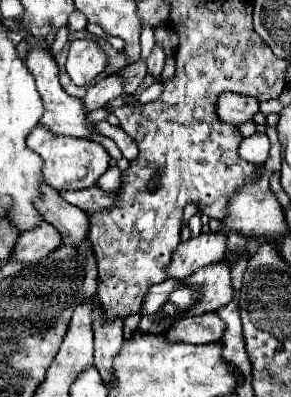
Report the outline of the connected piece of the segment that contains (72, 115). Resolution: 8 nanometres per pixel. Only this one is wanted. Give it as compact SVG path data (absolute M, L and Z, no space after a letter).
M31 47L31 51L27 53L27 59L25 59L25 65L27 69L33 73L35 81L37 81L37 91L43 99L43 105L45 105L45 113L39 121L39 125L47 127L51 133L55 135L75 135L75 137L89 137L89 133L93 131L93 127L89 127L85 123L85 111L81 107L81 99L75 99L71 95L67 95L61 85L59 85L59 71L57 71L57 63L55 59L51 57L51 53L47 49L41 49L41 47Z

